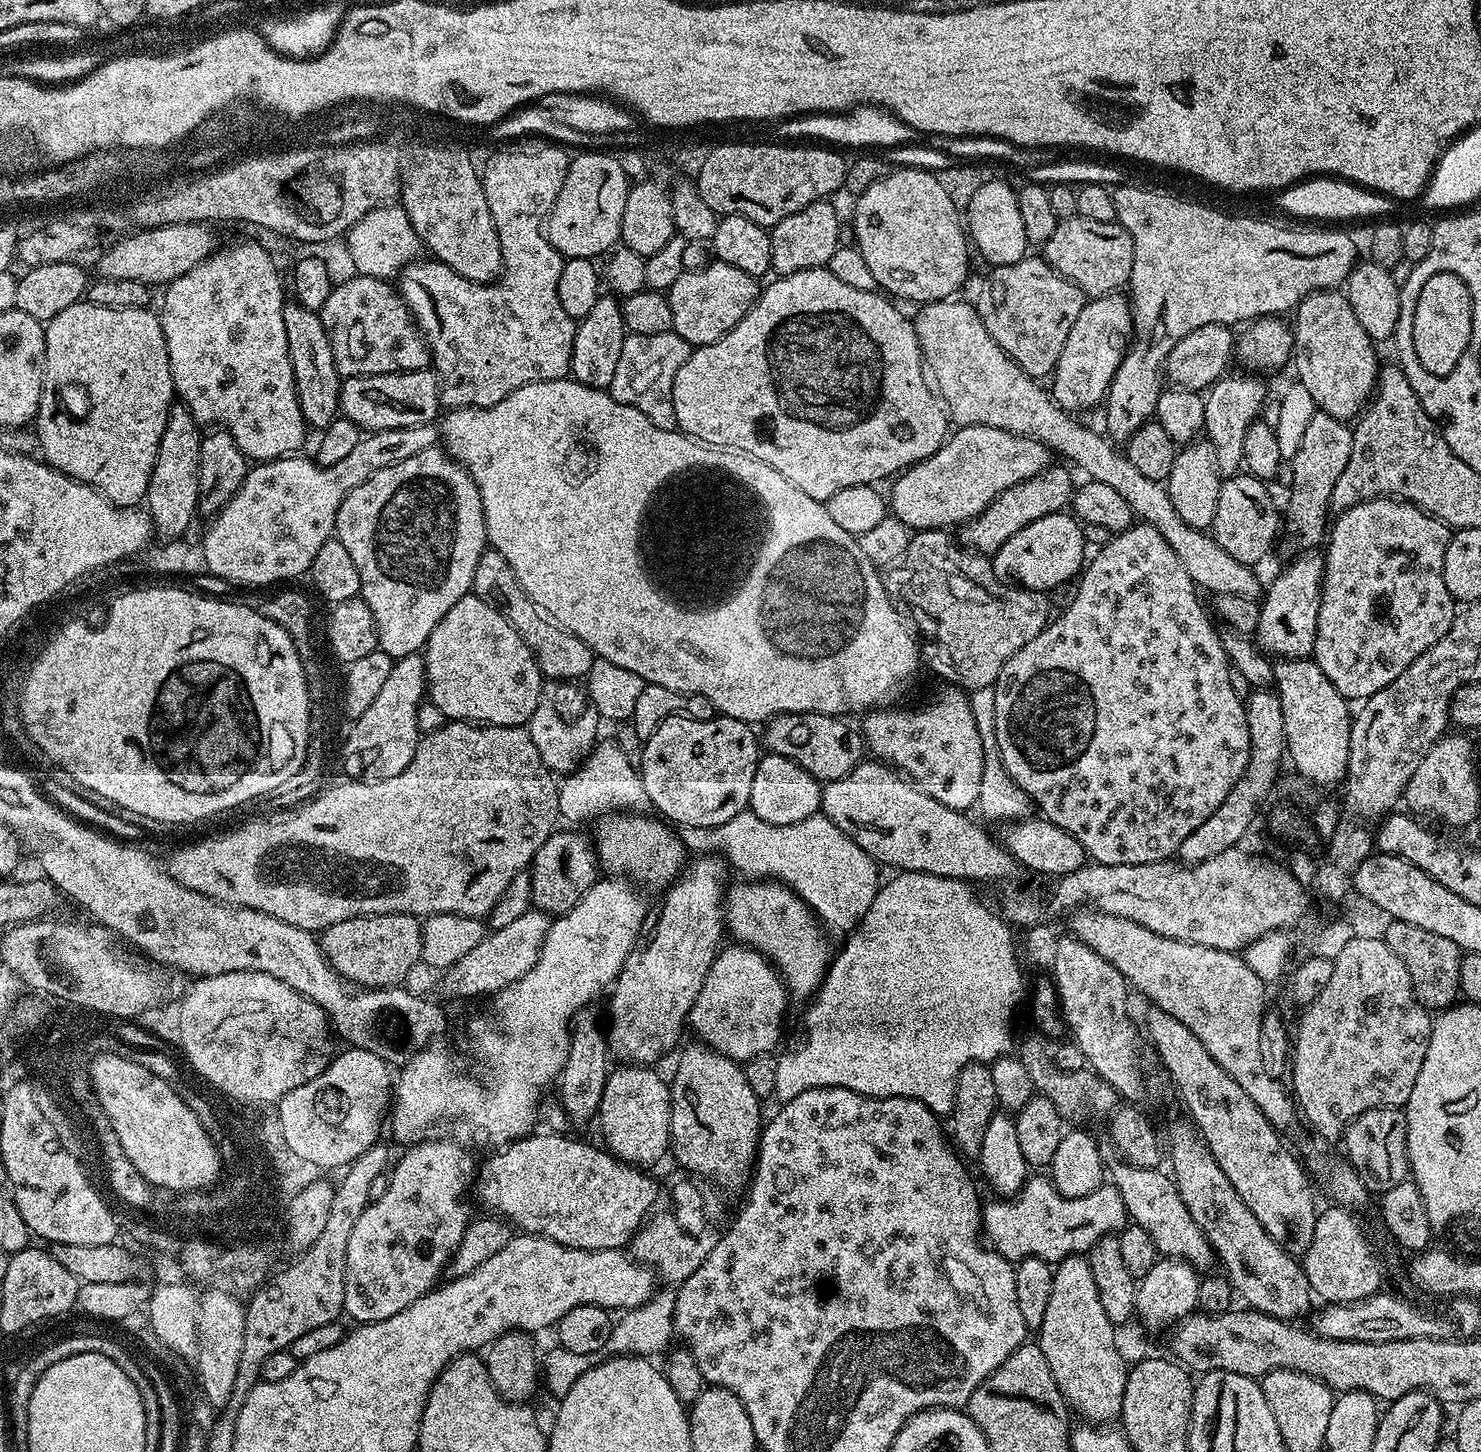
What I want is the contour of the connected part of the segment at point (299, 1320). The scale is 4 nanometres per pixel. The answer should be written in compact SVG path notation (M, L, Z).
M384 1142L370 1146L364 1154L343 1169L340 1181L335 1181L330 1214L318 1240L299 1253L296 1261L251 1293L244 1314L252 1314L258 1322L256 1328L268 1332L274 1342L294 1342L302 1334L327 1323L341 1319L344 1312L344 1283L346 1282L346 1246L350 1246L350 1233L354 1230L362 1210L372 1203L370 1182L385 1175L390 1168L388 1148Z

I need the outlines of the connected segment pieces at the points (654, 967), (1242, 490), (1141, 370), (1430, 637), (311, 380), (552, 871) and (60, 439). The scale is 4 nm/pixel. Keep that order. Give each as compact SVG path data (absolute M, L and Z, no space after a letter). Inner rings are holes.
M697 855L696 861L687 865L686 871L679 878L669 883L664 896L660 900L660 905L657 908L653 907L649 911L648 915L644 918L644 925L640 931L639 936L636 937L636 944L630 950L630 954L626 958L624 963L624 969L620 972L620 975L616 977L615 984L611 985L610 993L612 992L612 1001L608 1004L608 1020L606 1016L606 1033L608 1039L608 1046L611 1049L611 1055L615 1057L617 1061L627 1062L629 1064L639 1064L641 1066L652 1066L660 1060L676 1043L680 1040L680 1031L686 1028L688 1024L688 1015L690 1010L694 1006L694 998L698 998L698 990L702 990L702 982L706 982L706 974L710 970L710 966L714 962L718 949L721 947L722 941L720 941L720 935L725 935L726 925L724 923L724 902L726 899L726 883L724 879L728 876L728 870L730 872L729 865L725 863L719 855Z
M1237 474L1221 483L1218 494L1218 511L1214 514L1210 535L1222 550L1226 550L1226 554L1230 554L1230 558L1238 558L1238 562L1249 566L1256 566L1271 550L1276 531L1279 533L1282 528L1281 513L1276 513L1276 504L1268 488L1269 485L1256 476Z
M1125 182L1111 189L1114 198L1114 210L1116 220L1134 238L1134 266L1130 270L1126 288L1130 293L1130 303L1132 306L1132 338L1128 346L1128 352L1122 358L1118 370L1108 387L1106 405L1108 409L1104 412L1104 424L1107 435L1116 442L1127 442L1141 426L1149 423L1155 417L1158 398L1162 391L1162 373L1168 363L1170 350L1186 338L1186 334L1191 334L1193 330L1199 330L1202 326L1211 324L1226 324L1229 326L1243 325L1245 322L1259 320L1261 318L1276 318L1280 312L1291 313L1297 304L1307 298L1311 292L1327 292L1336 290L1347 281L1354 265L1357 263L1356 244L1344 232L1319 232L1319 227L1302 226L1306 228L1283 228L1280 224L1271 224L1268 220L1255 220L1252 216L1227 216L1224 212L1219 212L1216 208L1207 208L1204 204L1195 204L1192 200L1183 200L1180 196L1167 196L1164 192L1151 192L1148 188L1135 188L1131 182Z
M1390 496L1363 500L1335 517L1326 540L1328 552L1323 553L1324 579L1312 656L1345 700L1363 702L1378 694L1450 630L1458 604L1446 590L1444 559L1453 535L1453 529L1429 512Z
M299 302L285 303L282 322L286 326L286 346L290 350L290 366L294 370L294 386L298 394L298 404L302 406L304 422L312 430L328 428L330 422L337 419L340 410L342 377L338 366L334 362L334 350L330 346L330 338L326 334L326 326L322 322L319 312L306 310L306 306L302 306Z
M557 830L544 837L530 865L532 908L547 914L563 914L577 904L598 879L598 861L593 837L584 830Z
M81 302L74 306L66 306L66 310L62 310L62 314L54 314L54 318L47 321L44 330L44 389L40 395L40 409L36 411L34 417L34 435L39 455L51 468L56 468L62 474L96 488L117 508L137 507L147 497L150 474L154 470L154 462L158 458L158 442L162 442L162 430L166 430L168 412L173 403L174 389L170 374L170 358L166 350L166 338L162 334L160 318L155 311L148 308L106 310L106 306L94 306Z

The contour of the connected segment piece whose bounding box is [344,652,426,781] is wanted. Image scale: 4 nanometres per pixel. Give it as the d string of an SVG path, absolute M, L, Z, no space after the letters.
M420 652L399 657L386 678L386 686L378 693L378 698L358 718L360 733L352 732L344 744L345 777L368 781L368 768L400 768L406 770L416 753L418 729L416 727L416 709L414 700L408 696L420 698L426 692L424 657Z

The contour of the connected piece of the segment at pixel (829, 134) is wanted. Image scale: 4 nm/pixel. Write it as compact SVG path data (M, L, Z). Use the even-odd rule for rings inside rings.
M857 105L855 108L839 113L804 114L799 117L785 119L777 127L779 127L778 132L781 135L779 137L784 140L814 138L816 140L813 141L832 146L850 146L852 148L878 146L882 150L911 145L920 136L916 128L885 111L879 105Z

